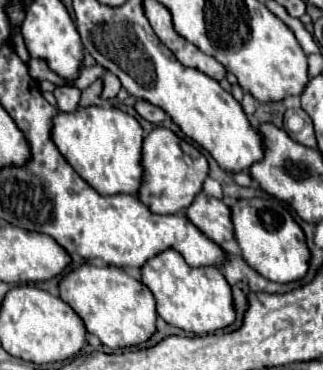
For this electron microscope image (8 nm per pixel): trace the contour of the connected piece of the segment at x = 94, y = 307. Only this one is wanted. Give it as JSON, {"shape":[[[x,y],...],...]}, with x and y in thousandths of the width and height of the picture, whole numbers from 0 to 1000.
{"shape":[[[266,708],[217,735],[204,735],[180,768],[180,784],[186,784],[186,805],[217,822],[217,832],[254,859],[266,892],[291,908],[310,914],[310,924],[334,941],[396,941],[396,935],[427,935],[440,924],[452,924],[477,892],[483,892],[483,816],[477,816],[477,800],[464,795],[464,784],[402,751],[378,724],[359,724],[359,719],[328,719],[328,714],[291,714],[291,708]]]}

